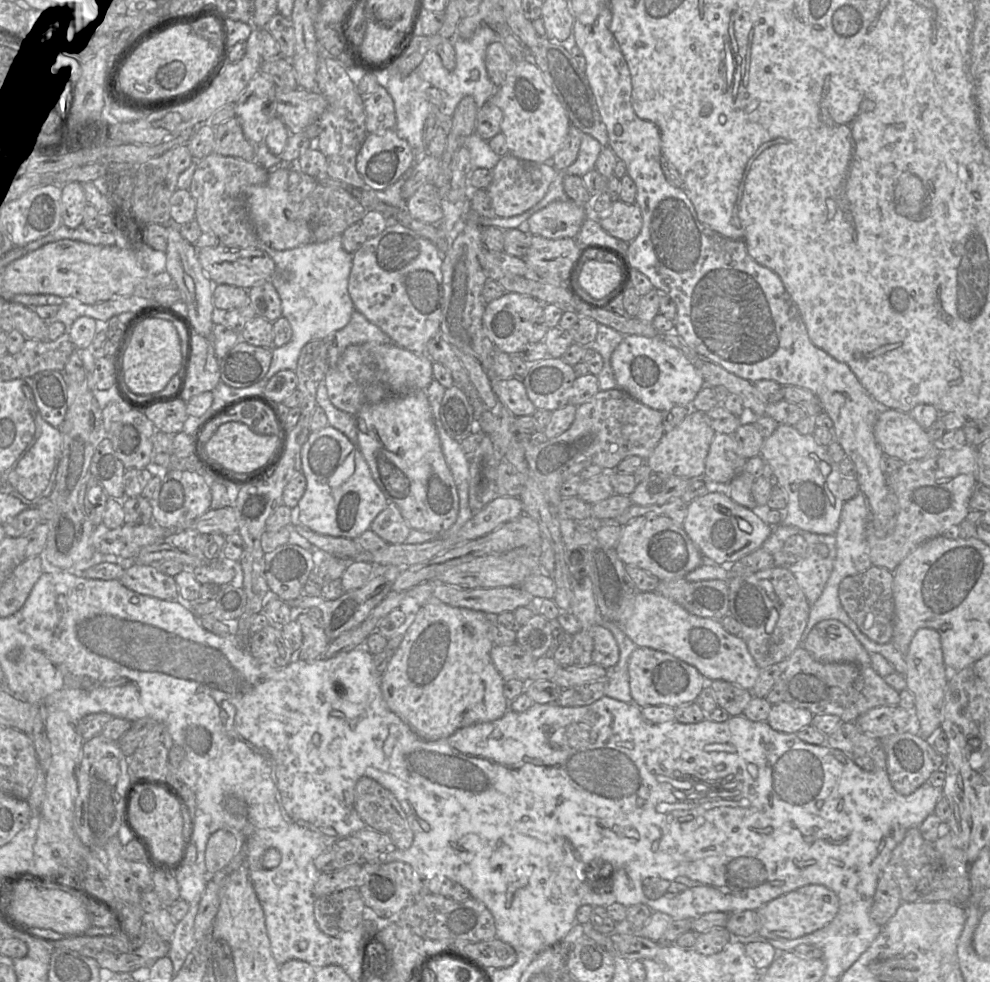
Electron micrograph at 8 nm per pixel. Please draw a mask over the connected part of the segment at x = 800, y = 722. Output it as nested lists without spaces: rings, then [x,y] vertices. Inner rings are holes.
[[[782,701],[773,704],[766,722],[769,726],[782,733],[796,733],[801,728],[811,725],[813,714],[805,709],[795,707]]]

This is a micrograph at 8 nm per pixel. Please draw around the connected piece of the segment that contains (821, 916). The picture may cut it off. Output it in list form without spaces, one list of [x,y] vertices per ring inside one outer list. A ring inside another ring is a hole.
[[[811,884],[783,894],[755,910],[759,917],[758,936],[768,939],[797,939],[825,927],[839,909],[838,896],[823,885]]]

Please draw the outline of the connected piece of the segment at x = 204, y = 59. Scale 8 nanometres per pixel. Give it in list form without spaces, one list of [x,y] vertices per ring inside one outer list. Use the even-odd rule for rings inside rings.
[[[177,24],[177,25],[168,27],[166,29],[160,31],[156,35],[152,36],[151,38],[147,39],[146,41],[144,41],[129,56],[129,58],[126,60],[124,66],[122,67],[122,69],[120,70],[120,73],[118,75],[117,87],[123,93],[131,95],[140,100],[154,100],[154,99],[164,98],[164,97],[168,97],[171,95],[181,93],[181,92],[189,89],[191,86],[193,86],[199,79],[201,79],[207,73],[209,68],[212,66],[214,60],[216,59],[217,53],[218,53],[218,47],[215,47],[215,46],[213,47],[213,46],[208,45],[208,43],[204,39],[200,38],[199,36],[197,36],[195,34],[191,25]]]

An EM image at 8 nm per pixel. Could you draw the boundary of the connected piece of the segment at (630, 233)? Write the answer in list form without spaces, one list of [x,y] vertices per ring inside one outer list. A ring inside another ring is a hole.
[[[615,200],[609,214],[600,219],[599,224],[611,236],[630,243],[639,235],[643,217],[638,204]]]

